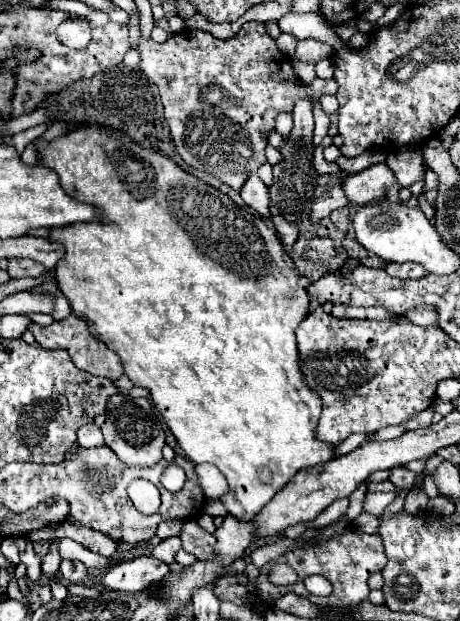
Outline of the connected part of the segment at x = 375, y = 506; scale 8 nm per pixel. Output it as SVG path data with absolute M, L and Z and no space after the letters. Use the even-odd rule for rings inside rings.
M368 492L364 498L364 512L378 518L394 498L396 494L392 492Z

